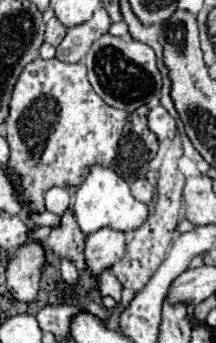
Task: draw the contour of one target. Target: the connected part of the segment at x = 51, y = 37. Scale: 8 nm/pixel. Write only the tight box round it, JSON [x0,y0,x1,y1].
[46,16,68,46]

